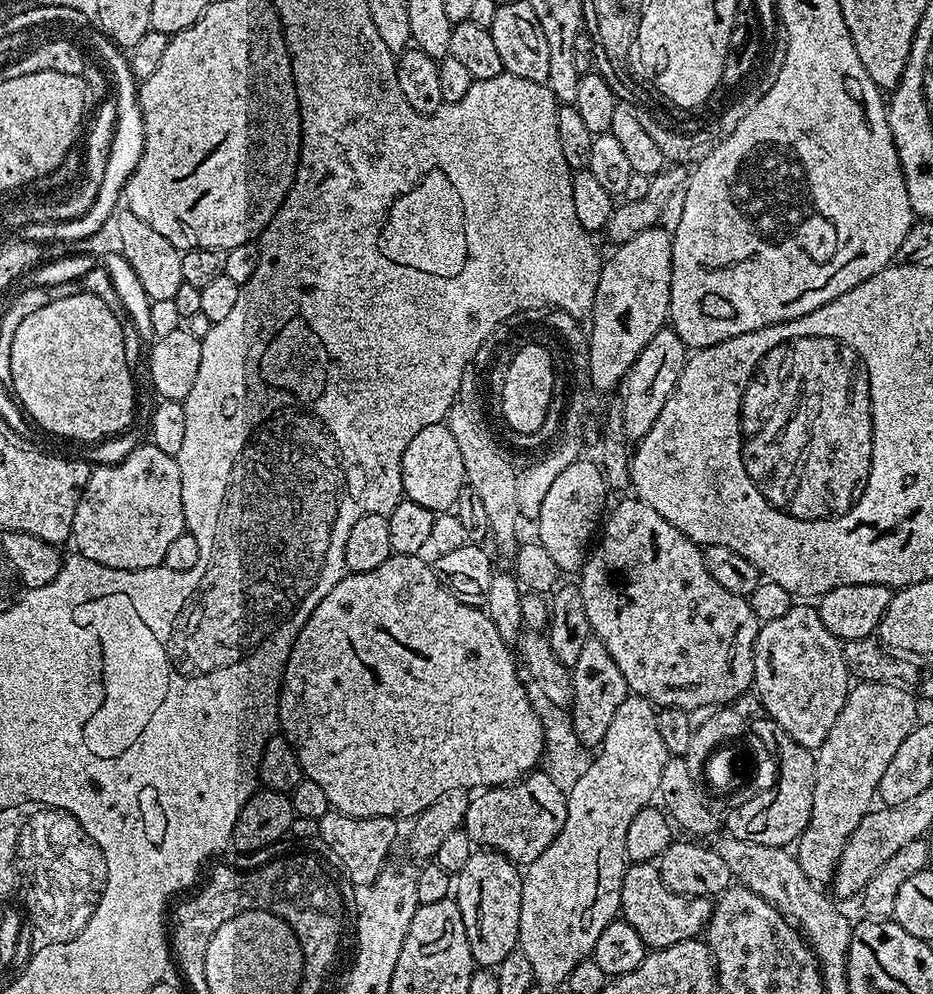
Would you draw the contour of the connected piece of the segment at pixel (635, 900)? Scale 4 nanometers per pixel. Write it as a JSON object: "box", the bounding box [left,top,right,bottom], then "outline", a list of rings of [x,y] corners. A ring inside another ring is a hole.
{"box":[619,862,713,949],"outline":[[[632,862],[624,869],[619,915],[630,922],[634,930],[638,930],[638,938],[642,938],[649,949],[665,948],[678,942],[697,939],[707,929],[713,907],[713,901],[709,897],[674,894],[674,890],[670,890],[670,886],[662,882],[659,867],[655,863]]]}

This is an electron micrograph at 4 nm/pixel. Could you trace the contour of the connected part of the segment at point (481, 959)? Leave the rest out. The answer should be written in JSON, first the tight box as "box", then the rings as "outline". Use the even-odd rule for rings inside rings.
{"box":[454,850,523,970],"outline":[[[491,850],[473,851],[466,866],[455,873],[454,899],[462,914],[462,926],[466,926],[466,942],[470,942],[473,965],[494,970],[506,954],[517,951],[523,885],[521,869],[500,852]]]}

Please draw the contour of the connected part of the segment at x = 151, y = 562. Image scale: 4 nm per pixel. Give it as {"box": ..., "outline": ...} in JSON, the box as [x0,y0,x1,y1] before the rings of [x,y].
{"box":[70,442,185,572],"outline":[[[144,442],[141,448],[134,449],[121,464],[112,464],[109,468],[93,467],[78,502],[78,510],[74,510],[70,540],[73,545],[76,543],[75,551],[90,558],[90,562],[133,572],[161,567],[166,558],[166,550],[170,550],[174,538],[178,538],[185,530],[180,461],[170,454],[162,454],[162,450],[150,442]]]}

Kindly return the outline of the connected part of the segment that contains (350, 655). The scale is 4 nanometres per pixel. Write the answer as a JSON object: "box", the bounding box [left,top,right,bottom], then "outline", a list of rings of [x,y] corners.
{"box":[279,554,544,818],"outline":[[[393,554],[374,570],[345,574],[336,583],[334,590],[330,590],[330,594],[326,594],[326,598],[318,602],[310,618],[306,618],[302,630],[292,643],[284,667],[284,679],[280,685],[279,727],[296,751],[301,773],[307,779],[318,782],[318,786],[322,786],[322,791],[326,793],[329,805],[347,816],[414,818],[419,812],[426,810],[426,806],[438,802],[442,794],[450,794],[450,790],[483,790],[498,788],[502,784],[514,784],[521,776],[533,771],[544,755],[541,713],[532,709],[532,700],[520,681],[522,672],[513,649],[502,638],[502,634],[494,630],[494,622],[490,622],[487,611],[484,608],[466,606],[466,602],[458,602],[458,598],[454,598],[454,594],[450,594],[450,590],[446,590],[446,586],[438,582],[432,564],[424,559],[423,555]]]}

